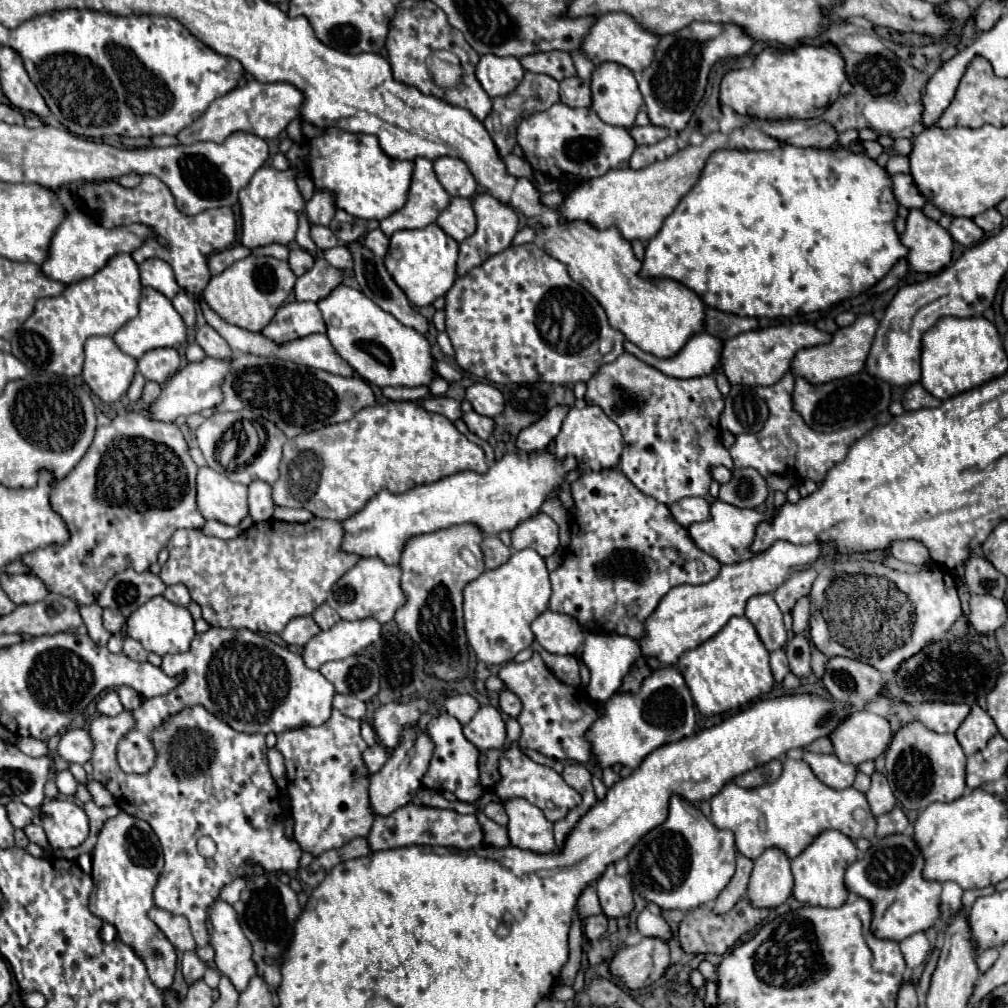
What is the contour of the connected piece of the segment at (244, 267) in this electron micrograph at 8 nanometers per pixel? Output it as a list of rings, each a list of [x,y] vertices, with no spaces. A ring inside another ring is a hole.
[[[249,255],[229,265],[229,269],[225,269],[221,275],[211,277],[209,285],[203,291],[203,299],[227,323],[257,333],[273,319],[275,311],[287,301],[289,293],[293,291],[295,279],[297,277],[293,275],[287,261]]]

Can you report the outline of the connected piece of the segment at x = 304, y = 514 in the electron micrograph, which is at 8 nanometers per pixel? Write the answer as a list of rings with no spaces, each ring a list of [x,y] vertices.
[[[277,505],[273,517],[279,521],[287,521],[287,523],[307,523],[313,519],[313,513],[309,513],[307,509],[289,509],[289,507]]]

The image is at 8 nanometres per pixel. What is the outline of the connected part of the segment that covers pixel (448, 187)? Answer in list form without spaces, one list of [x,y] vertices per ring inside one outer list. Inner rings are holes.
[[[439,157],[433,161],[439,183],[451,197],[471,197],[475,193],[475,179],[467,165],[455,157]]]

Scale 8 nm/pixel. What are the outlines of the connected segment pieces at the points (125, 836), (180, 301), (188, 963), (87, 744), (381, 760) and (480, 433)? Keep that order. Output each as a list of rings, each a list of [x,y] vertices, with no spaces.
[[[119,813],[117,817],[105,821],[97,845],[93,849],[93,893],[91,893],[91,901],[89,901],[89,909],[93,915],[97,915],[99,919],[115,925],[119,939],[123,943],[127,943],[129,947],[135,947],[137,955],[141,957],[141,961],[145,963],[151,981],[161,989],[169,989],[173,983],[173,975],[177,969],[177,955],[175,955],[175,947],[167,941],[167,937],[159,931],[159,927],[147,917],[147,911],[153,907],[153,889],[157,885],[157,877],[163,869],[163,851],[161,851],[161,843],[157,839],[157,835],[153,833],[153,829],[137,817],[131,817],[127,813]]]
[[[181,291],[173,299],[173,307],[183,317],[187,329],[193,329],[195,327],[195,303],[193,303],[193,299],[185,291]]]
[[[189,951],[189,953],[185,953],[185,955],[183,955],[181,971],[183,971],[185,983],[187,983],[187,985],[193,985],[193,983],[197,983],[197,981],[201,981],[201,979],[203,979],[205,963],[195,955],[195,951]]]
[[[69,729],[61,735],[59,741],[59,755],[67,763],[87,763],[93,751],[93,737],[89,729]]]
[[[379,745],[367,747],[363,753],[363,761],[367,765],[367,777],[375,775],[383,765],[385,765],[385,749]]]
[[[475,411],[465,413],[463,415],[463,421],[467,423],[469,431],[473,431],[481,439],[487,439],[491,435],[491,431],[493,431],[493,419],[491,417],[485,417],[485,415],[479,415]]]

